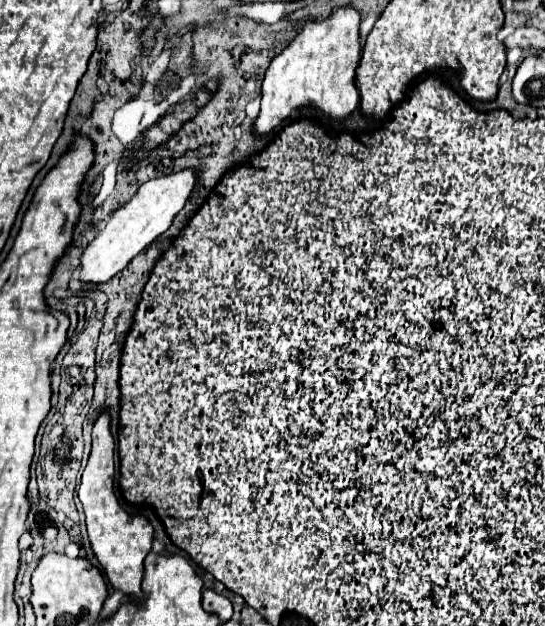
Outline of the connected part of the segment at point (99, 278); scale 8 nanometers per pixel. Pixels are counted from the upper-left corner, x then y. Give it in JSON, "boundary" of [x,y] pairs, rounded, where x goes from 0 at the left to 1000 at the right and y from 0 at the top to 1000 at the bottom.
{"boundary":[[[354,272],[317,275],[310,281],[295,281],[259,294],[251,310],[204,342],[193,364],[178,371],[174,383],[152,399],[145,447],[152,454],[182,457],[204,447],[215,435],[222,435],[259,399],[266,399],[284,380],[292,380],[314,361],[325,339],[339,329],[354,297],[358,297]]]}

